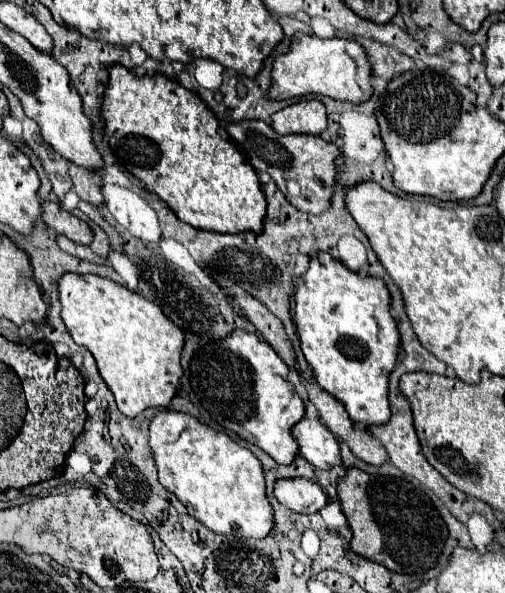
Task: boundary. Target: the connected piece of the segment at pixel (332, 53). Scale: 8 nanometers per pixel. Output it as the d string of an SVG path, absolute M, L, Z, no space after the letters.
M296 33L292 37L290 53L280 55L274 61L272 71L272 87L270 97L272 99L288 99L288 97L300 97L300 95L326 95L336 101L350 101L350 103L364 103L372 97L374 89L370 85L372 77L372 65L368 61L368 55L364 47L354 39L320 39L316 35Z

